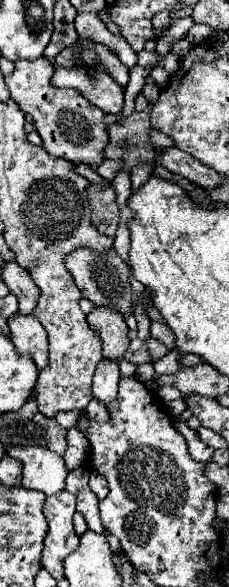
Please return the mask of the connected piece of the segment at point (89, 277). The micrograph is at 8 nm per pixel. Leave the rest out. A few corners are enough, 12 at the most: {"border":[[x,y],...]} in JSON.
{"border":[[115,248],[65,256],[83,298],[125,316],[127,262]]}

